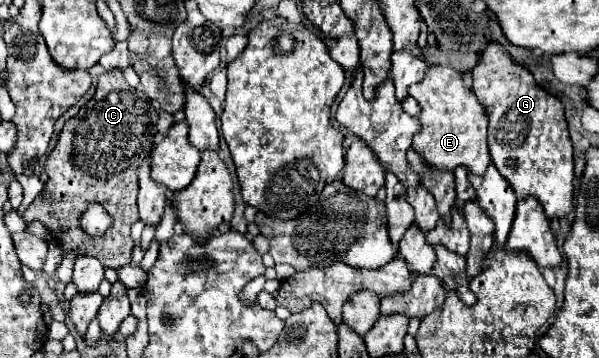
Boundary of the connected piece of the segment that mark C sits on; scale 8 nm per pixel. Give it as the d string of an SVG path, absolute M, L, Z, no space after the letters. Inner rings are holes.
M120 69L100 75L94 99L80 109L78 117L66 121L54 151L48 155L44 165L48 175L44 193L38 201L28 205L22 215L24 221L42 221L58 241L62 255L68 251L78 251L78 255L96 257L104 267L110 269L128 265L134 247L130 239L130 227L136 223L136 169L152 151L154 135L158 135L156 121L158 111L150 105L148 97L124 81ZM94 201L102 203L114 219L112 229L100 239L86 235L78 223L78 217Z

